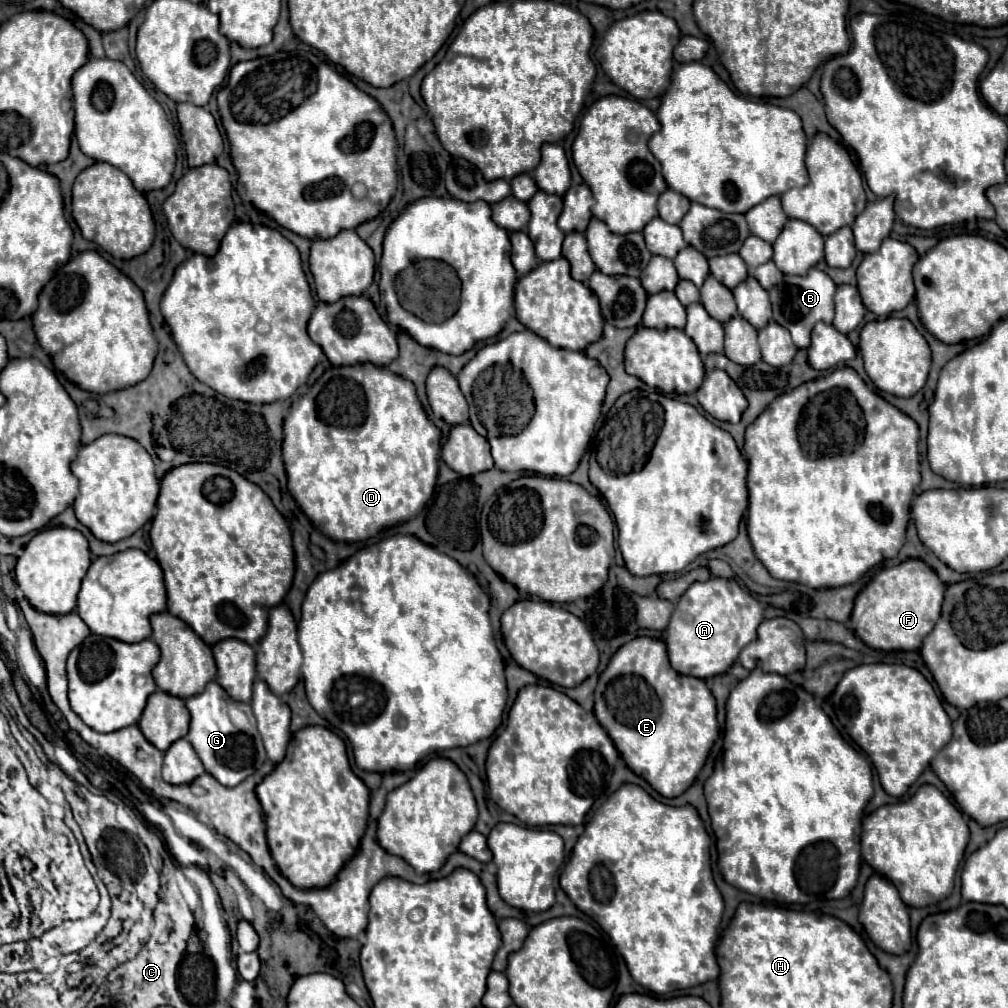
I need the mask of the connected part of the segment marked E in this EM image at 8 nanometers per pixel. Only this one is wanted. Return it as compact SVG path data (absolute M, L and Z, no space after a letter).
M636 637L624 643L600 673L594 691L594 715L618 747L626 765L646 779L662 797L678 797L684 793L700 773L714 741L718 739L716 701L702 679L676 673L670 667L666 645L652 637Z

